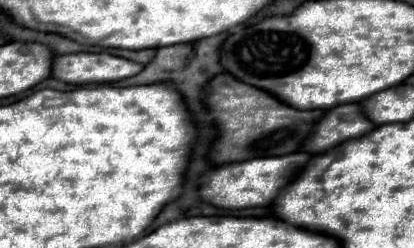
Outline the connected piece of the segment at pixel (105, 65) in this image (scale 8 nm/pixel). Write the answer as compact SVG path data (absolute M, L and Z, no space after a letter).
M72 53L58 55L52 61L52 77L64 83L114 83L134 77L142 71L140 63L110 53Z

